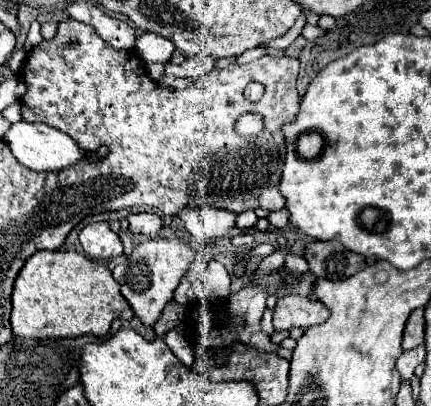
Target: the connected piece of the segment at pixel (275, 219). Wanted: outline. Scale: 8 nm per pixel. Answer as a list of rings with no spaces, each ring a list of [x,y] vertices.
[[[281,209],[281,211],[273,211],[269,217],[267,217],[269,221],[271,221],[271,225],[273,227],[277,227],[277,229],[283,229],[283,227],[287,227],[287,223],[289,223],[289,215],[287,215],[287,209]]]

